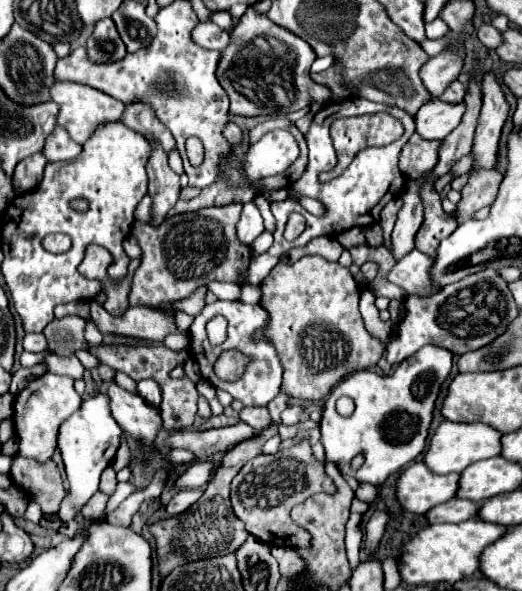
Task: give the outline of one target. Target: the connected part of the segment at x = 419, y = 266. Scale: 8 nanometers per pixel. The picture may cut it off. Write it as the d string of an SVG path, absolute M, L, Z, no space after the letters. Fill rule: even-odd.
M412 250L408 256L400 258L394 264L394 268L386 274L386 280L404 288L408 294L430 296L434 294L432 282L428 278L430 266L432 266L432 258L420 254L418 250Z

